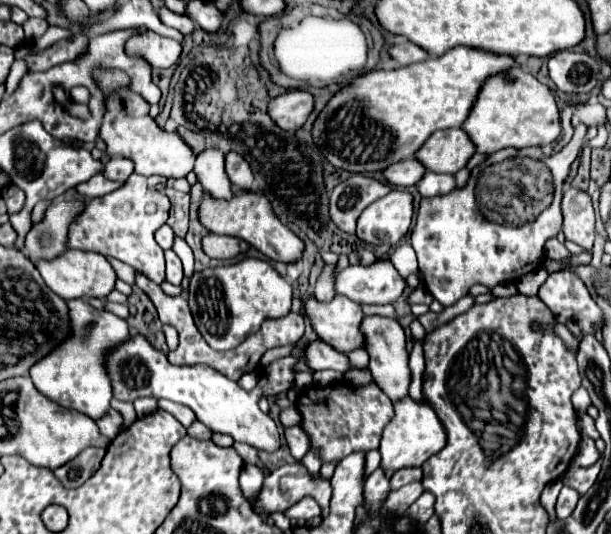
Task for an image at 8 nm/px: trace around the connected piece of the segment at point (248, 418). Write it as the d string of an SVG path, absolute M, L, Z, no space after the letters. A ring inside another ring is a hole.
M132 337L126 341L126 345L120 345L108 361L110 377L114 385L114 399L118 401L134 401L138 397L164 397L174 403L182 403L190 407L198 421L202 421L212 433L224 433L230 435L234 441L248 443L256 447L258 451L278 451L280 431L276 423L264 415L258 407L260 397L278 396L287 392L294 383L292 365L296 363L296 357L284 357L264 368L259 375L258 385L252 391L244 391L238 387L238 383L222 377L222 373L216 373L208 365L192 365L192 367L176 367L172 365L162 351L156 351L144 337Z

